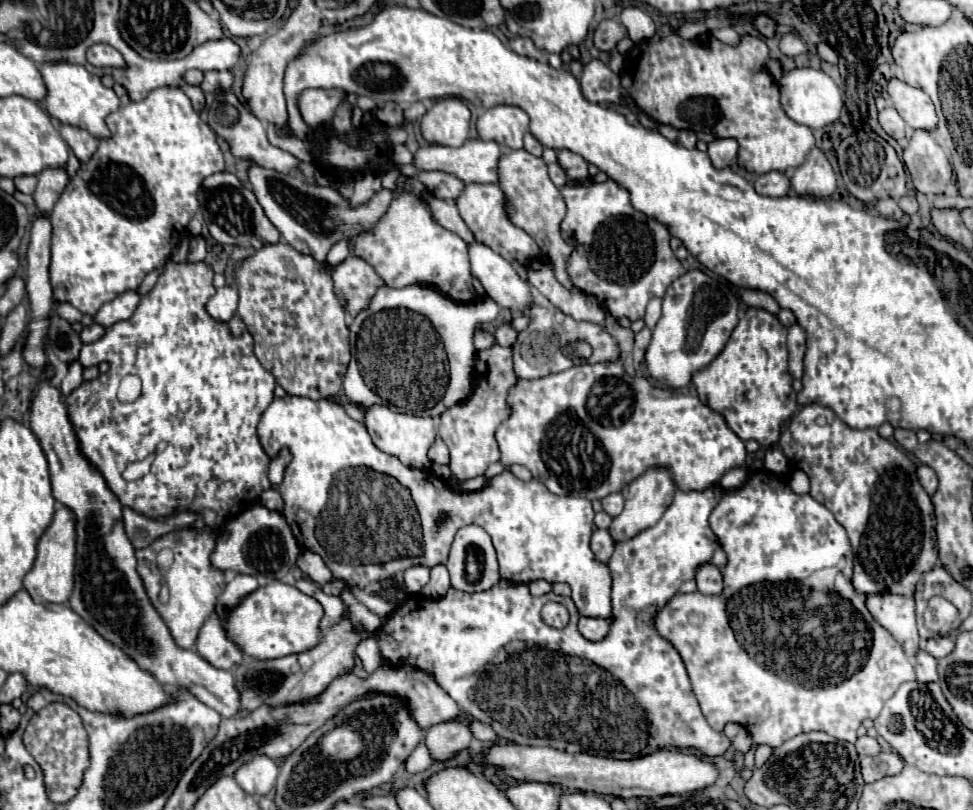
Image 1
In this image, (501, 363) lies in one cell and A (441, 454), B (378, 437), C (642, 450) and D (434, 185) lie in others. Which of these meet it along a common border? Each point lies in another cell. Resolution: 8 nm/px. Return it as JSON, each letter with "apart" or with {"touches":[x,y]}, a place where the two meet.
{"A":{"touches":[447,447]},"B":{"touches":[437,427]},"C":{"touches":[499,427]},"D":"apart"}

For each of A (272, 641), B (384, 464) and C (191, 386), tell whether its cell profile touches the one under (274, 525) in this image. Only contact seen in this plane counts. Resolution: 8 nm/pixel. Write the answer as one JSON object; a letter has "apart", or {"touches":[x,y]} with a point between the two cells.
{"A":{"touches":[275,579]},"B":{"touches":[291,529]},"C":{"touches":[236,514]}}

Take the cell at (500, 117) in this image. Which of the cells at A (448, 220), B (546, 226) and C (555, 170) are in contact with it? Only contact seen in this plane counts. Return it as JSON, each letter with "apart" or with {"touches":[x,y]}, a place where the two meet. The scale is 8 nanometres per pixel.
{"A":"apart","B":{"touches":[513,149]},"C":"apart"}

